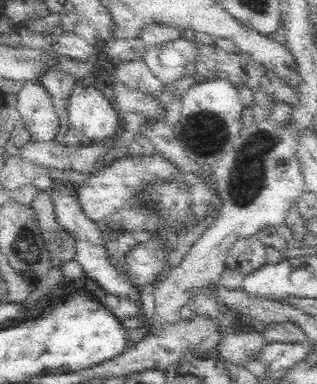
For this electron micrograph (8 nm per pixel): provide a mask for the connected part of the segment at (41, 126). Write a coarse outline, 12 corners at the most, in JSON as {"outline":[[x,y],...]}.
{"outline":[[37,81],[19,84],[30,142],[56,140],[60,120]]}

